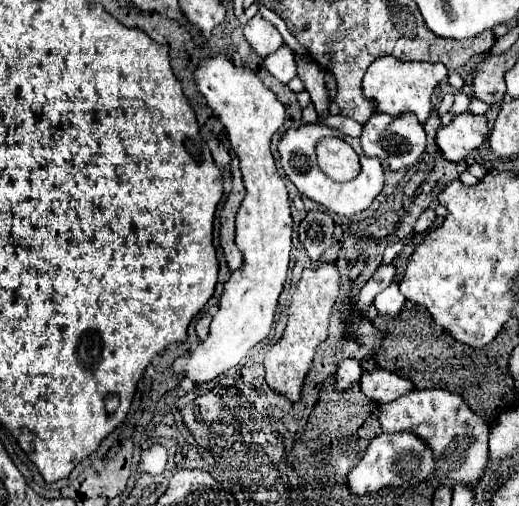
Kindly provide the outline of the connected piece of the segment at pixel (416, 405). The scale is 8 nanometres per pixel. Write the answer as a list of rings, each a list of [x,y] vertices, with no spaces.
[[[445,389],[413,390],[391,403],[381,405],[379,423],[385,433],[407,431],[417,435],[431,451],[435,459],[435,481],[453,489],[455,485],[475,487],[485,475],[489,463],[487,449],[487,423],[477,417],[457,393]]]

